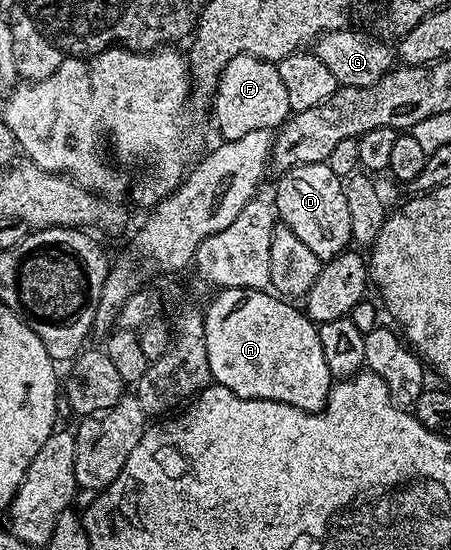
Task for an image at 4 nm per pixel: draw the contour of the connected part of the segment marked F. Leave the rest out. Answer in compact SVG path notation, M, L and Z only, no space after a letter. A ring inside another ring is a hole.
M235 56L223 67L213 93L215 124L223 140L241 138L253 130L278 129L292 115L289 94L281 83L278 67L256 56Z

